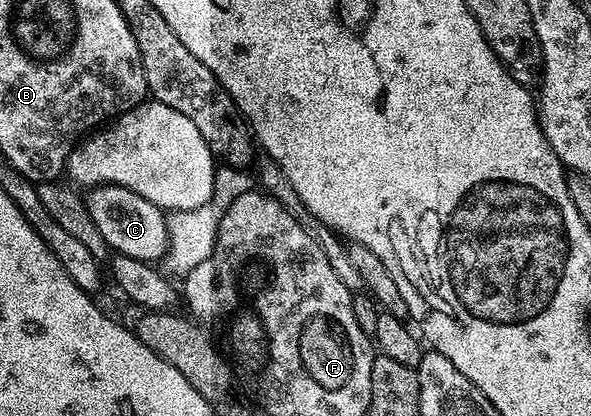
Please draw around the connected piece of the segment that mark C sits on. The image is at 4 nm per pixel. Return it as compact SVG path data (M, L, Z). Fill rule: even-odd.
M99 185L85 193L84 201L86 211L91 215L92 222L103 236L108 249L119 256L147 262L158 262L165 257L168 238L167 213L148 202L148 198L140 198L140 194L127 188Z

